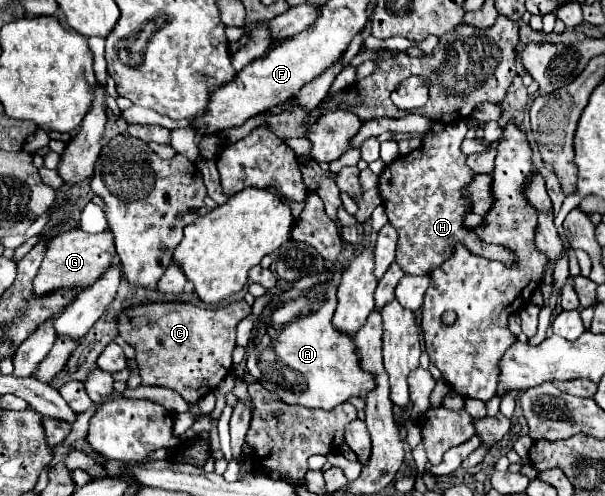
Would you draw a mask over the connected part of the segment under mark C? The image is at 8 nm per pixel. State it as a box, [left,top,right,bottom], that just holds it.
[117,299,251,405]

